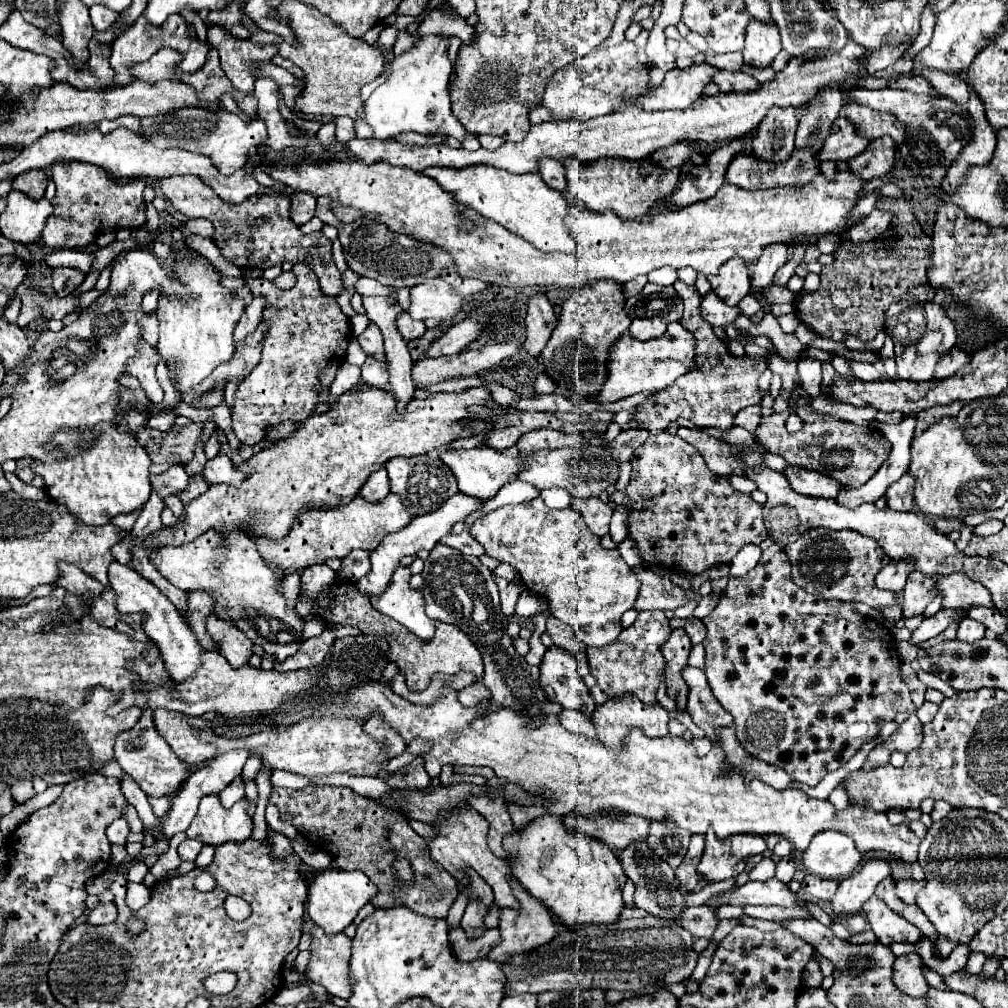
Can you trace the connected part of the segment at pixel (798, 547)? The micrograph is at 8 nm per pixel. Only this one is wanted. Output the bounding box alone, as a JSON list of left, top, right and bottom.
[785,528,893,608]

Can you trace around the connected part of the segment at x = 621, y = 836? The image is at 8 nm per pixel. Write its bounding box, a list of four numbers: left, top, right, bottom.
[563,810,649,854]

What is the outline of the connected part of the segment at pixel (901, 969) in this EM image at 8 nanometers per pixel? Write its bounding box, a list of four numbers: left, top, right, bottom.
[893,952,929,996]

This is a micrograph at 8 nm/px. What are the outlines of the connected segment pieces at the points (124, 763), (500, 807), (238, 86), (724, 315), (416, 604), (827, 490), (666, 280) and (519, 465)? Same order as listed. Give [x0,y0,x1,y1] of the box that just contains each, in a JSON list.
[[115,710,191,798],[469,796,515,858],[207,26,277,118],[701,292,741,326],[371,566,435,642],[783,464,839,498],[647,266,677,286],[441,448,523,500]]

